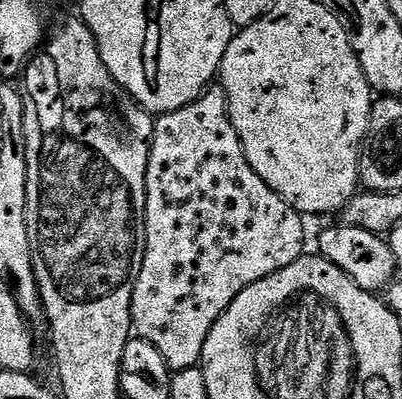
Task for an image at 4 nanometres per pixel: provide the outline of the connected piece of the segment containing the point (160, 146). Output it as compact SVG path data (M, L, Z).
M208 88L195 98L186 108L176 110L172 114L161 114L155 119L152 128L152 151L146 172L146 212L144 213L144 259L140 275L134 288L132 297L132 324L135 333L145 338L158 352L162 352L162 360L166 360L168 369L175 372L197 365L202 356L202 348L206 344L206 336L210 336L210 328L214 328L216 321L223 316L226 308L243 292L258 280L271 274L277 274L282 268L294 264L305 253L304 250L304 222L305 219L297 212L282 195L275 194L250 168L246 160L246 152L238 140L238 132L234 132L234 124L228 115L228 101L223 89Z

